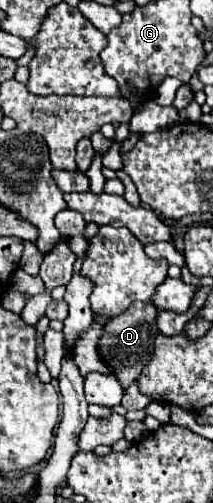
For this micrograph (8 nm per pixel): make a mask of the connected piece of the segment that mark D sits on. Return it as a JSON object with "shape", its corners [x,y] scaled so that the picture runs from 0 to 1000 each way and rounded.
{"shape":[[[629,602],[610,614],[592,614],[573,626],[516,634],[498,642],[498,662],[469,682],[469,698],[488,718],[535,734],[535,746],[592,773],[629,753],[648,753],[657,738],[685,730],[685,722],[714,710],[723,698],[723,674],[751,662],[742,650],[723,646],[742,630],[742,610],[723,602]]]}

